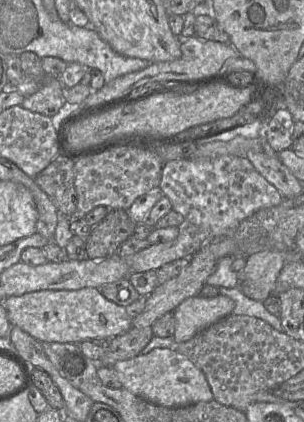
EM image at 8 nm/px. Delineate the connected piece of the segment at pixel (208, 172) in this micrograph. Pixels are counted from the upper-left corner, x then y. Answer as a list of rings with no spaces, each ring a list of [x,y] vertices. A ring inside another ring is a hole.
[[[233,155],[214,159],[186,158],[165,162],[158,188],[170,200],[173,210],[183,215],[187,223],[206,229],[210,233],[210,238],[226,235],[244,219],[261,209],[277,206],[284,199],[247,158]]]

